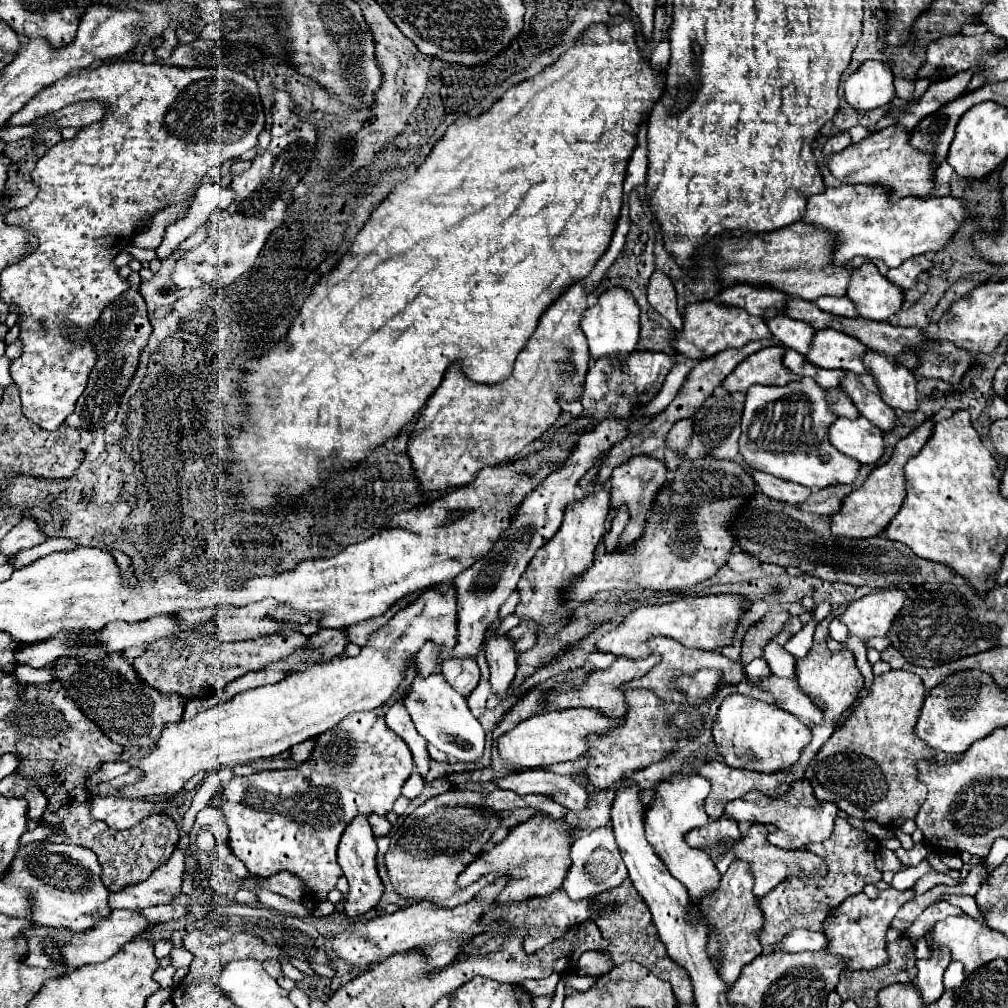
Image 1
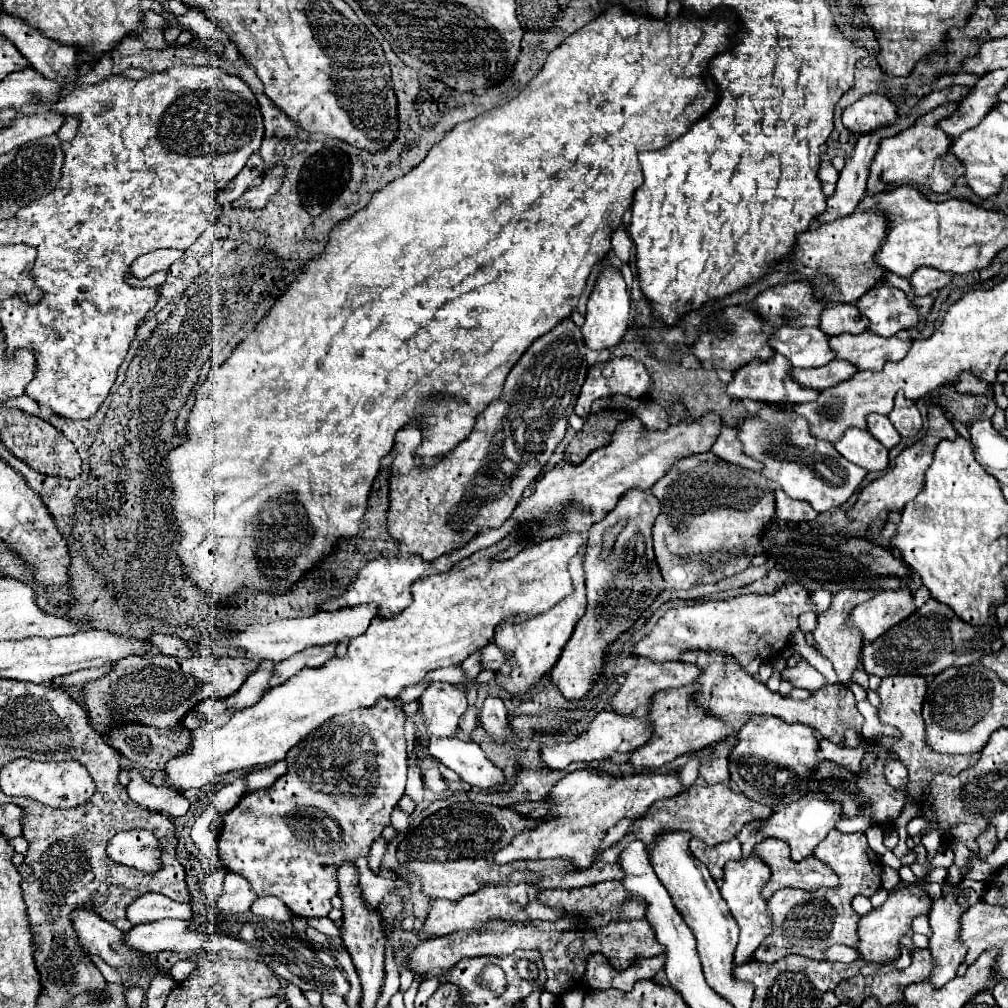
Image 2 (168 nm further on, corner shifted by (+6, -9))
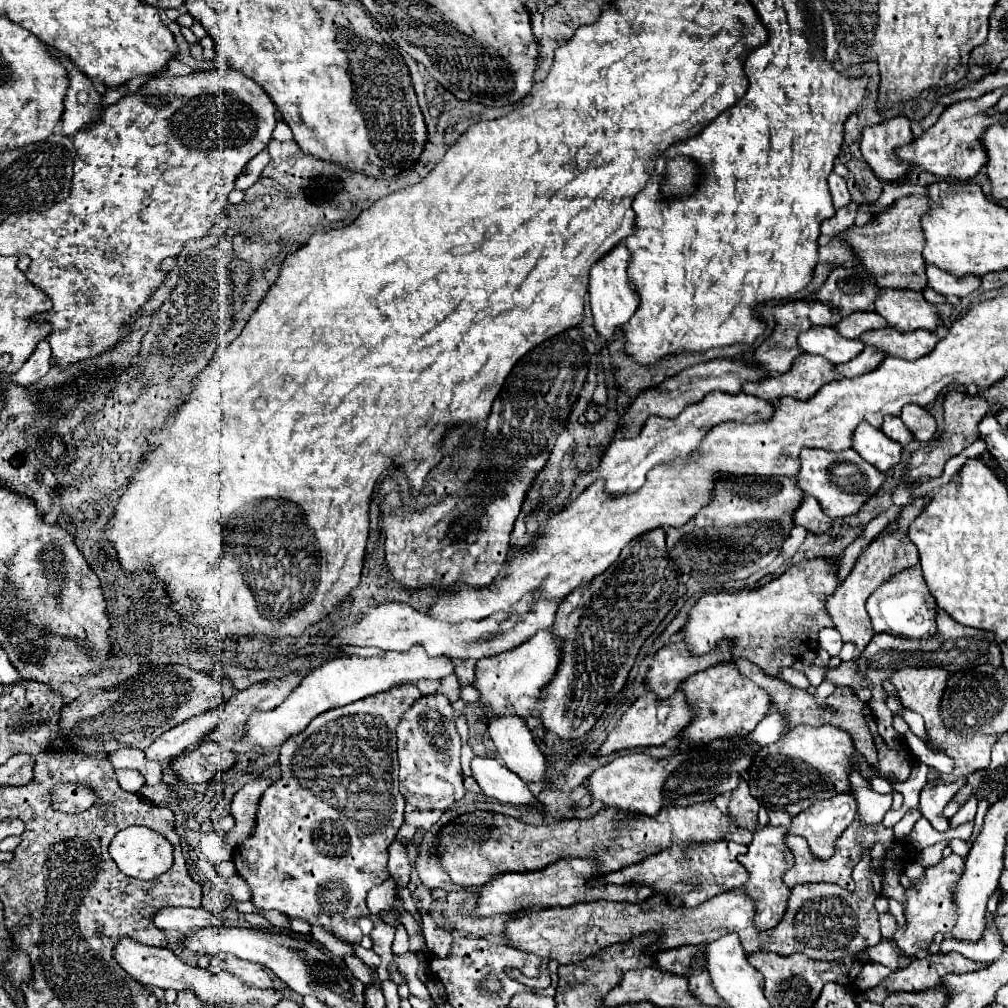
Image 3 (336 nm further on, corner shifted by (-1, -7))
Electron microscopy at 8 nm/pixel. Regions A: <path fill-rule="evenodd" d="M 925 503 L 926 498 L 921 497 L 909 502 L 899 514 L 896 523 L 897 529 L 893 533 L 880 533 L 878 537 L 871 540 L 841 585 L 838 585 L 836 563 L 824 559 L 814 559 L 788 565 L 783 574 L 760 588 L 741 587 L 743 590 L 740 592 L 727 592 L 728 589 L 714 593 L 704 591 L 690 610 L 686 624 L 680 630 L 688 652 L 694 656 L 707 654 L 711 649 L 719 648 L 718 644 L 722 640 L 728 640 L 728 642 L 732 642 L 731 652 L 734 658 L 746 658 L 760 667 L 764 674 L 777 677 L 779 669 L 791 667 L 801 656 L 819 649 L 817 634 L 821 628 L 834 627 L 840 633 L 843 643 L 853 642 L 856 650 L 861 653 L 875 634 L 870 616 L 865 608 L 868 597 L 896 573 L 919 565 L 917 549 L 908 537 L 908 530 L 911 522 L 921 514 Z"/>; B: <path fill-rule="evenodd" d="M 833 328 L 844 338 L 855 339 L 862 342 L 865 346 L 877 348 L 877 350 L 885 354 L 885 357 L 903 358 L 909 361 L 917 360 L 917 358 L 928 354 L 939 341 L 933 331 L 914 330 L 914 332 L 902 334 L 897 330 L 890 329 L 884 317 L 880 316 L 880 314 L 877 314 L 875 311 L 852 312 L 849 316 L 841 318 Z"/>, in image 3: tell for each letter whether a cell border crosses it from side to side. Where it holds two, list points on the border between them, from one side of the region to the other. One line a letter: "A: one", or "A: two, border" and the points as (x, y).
A: two, border (837, 584), (824, 605), (833, 626)
B: two, border (887, 327), (865, 331), (858, 339)

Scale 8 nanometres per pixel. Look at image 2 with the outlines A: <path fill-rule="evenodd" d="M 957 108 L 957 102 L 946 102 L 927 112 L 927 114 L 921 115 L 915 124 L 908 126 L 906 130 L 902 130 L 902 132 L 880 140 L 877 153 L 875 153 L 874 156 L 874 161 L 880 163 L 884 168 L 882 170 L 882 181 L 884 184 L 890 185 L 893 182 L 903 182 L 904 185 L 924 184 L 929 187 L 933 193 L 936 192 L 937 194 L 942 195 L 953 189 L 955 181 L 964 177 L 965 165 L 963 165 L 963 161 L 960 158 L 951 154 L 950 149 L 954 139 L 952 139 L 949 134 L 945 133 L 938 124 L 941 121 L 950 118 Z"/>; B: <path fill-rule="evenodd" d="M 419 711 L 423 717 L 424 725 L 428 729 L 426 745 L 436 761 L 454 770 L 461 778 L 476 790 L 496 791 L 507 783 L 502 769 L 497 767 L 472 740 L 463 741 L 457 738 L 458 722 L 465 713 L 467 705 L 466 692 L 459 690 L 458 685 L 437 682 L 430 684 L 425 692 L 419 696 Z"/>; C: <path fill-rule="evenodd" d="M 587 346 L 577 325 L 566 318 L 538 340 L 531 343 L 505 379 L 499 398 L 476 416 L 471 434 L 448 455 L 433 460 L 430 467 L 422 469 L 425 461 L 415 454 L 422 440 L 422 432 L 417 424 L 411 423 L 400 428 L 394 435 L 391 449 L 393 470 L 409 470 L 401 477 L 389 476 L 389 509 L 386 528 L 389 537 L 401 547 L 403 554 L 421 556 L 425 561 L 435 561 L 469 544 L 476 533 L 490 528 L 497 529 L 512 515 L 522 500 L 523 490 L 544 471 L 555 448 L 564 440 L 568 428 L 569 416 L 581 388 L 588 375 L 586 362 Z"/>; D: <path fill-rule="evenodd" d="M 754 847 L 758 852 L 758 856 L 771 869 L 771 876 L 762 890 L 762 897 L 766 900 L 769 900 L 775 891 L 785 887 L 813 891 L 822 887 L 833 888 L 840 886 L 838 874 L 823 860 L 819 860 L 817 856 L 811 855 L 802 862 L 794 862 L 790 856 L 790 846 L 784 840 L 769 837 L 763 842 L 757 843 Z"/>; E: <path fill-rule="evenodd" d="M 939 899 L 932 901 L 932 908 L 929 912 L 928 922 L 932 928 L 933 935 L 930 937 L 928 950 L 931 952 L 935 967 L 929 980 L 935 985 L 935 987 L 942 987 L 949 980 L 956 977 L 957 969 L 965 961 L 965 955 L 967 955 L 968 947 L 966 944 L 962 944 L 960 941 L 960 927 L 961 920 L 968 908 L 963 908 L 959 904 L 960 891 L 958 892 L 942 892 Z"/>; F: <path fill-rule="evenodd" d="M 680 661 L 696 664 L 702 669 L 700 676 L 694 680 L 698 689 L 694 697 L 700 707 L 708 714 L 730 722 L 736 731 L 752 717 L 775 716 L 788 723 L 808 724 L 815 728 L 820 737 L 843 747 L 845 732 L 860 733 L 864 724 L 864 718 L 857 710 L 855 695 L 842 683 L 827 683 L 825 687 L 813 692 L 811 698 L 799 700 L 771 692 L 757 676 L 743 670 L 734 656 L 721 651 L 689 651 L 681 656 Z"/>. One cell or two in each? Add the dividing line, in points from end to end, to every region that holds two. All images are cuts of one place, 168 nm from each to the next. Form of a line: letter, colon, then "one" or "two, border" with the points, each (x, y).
A: one
B: two, border (456, 735), (450, 738), (436, 738), (434, 736), (427, 738)
C: one
D: one
E: one
F: one

